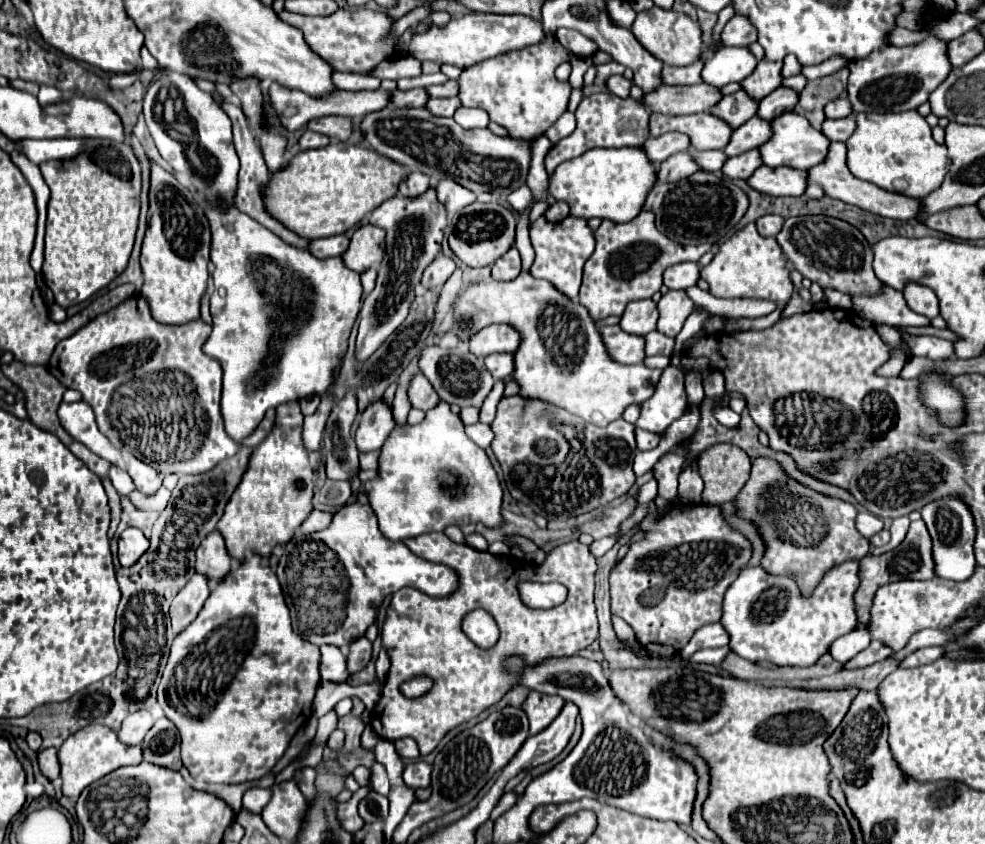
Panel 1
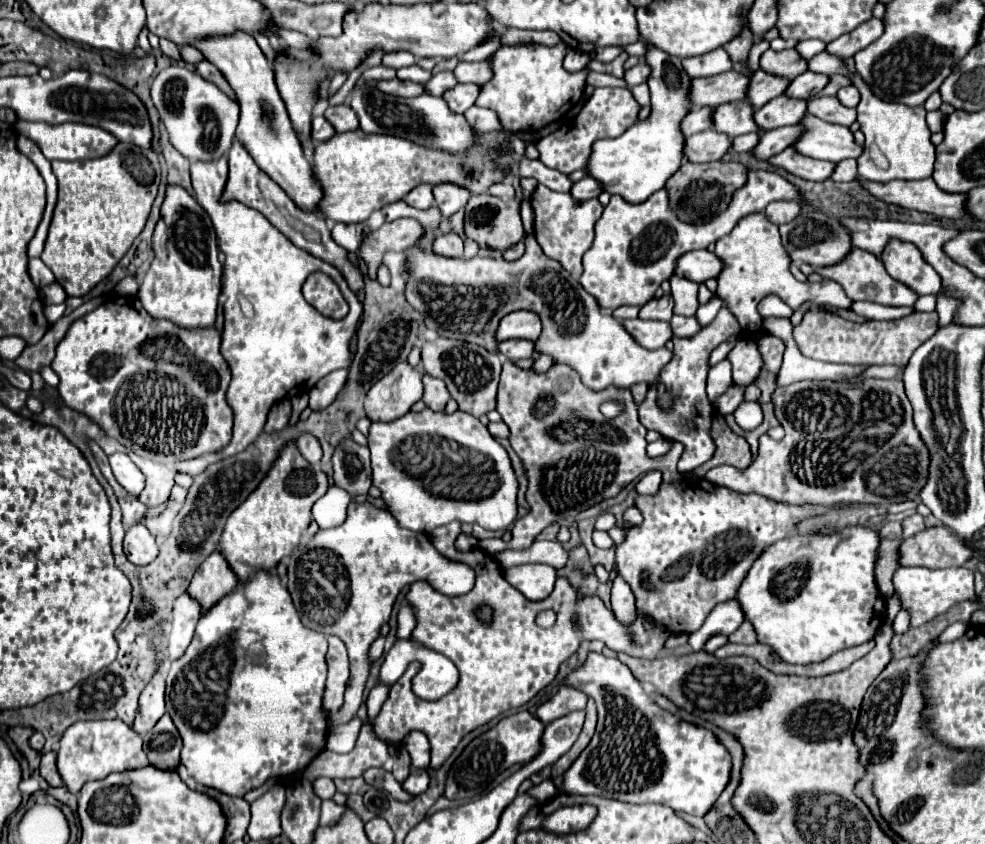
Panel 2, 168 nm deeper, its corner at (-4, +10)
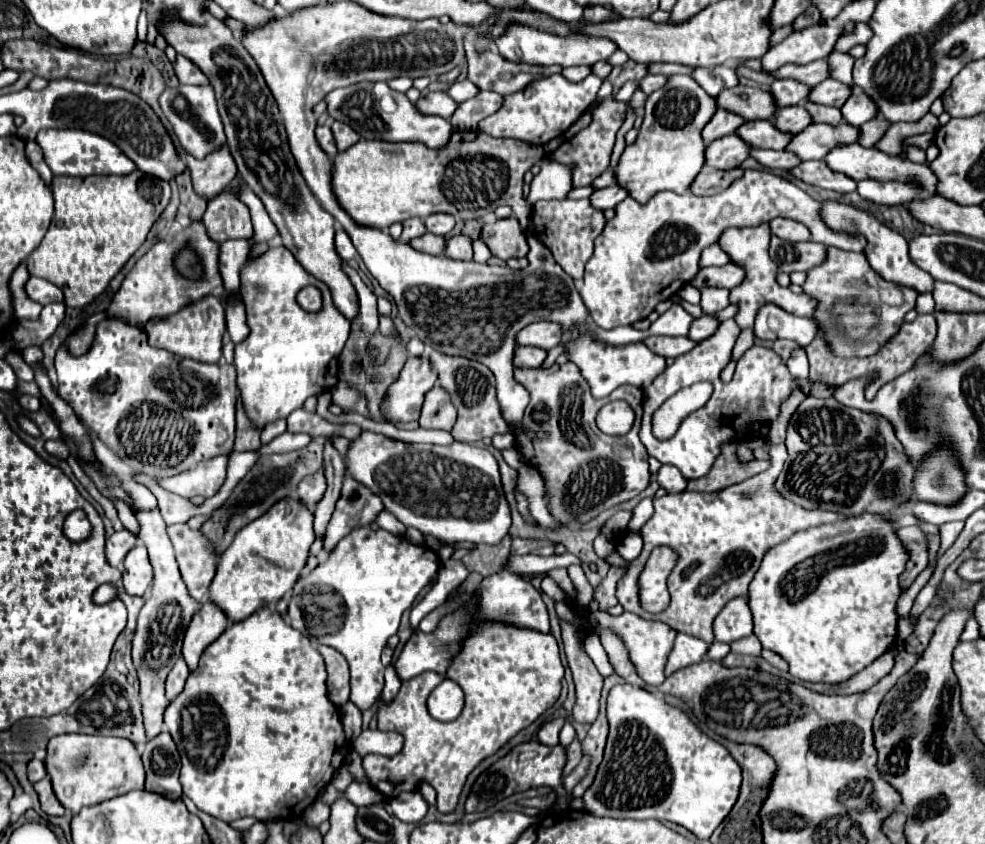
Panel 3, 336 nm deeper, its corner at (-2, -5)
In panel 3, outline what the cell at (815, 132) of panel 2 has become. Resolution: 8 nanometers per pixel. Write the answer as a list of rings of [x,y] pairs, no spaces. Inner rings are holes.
[[[858,143],[854,145],[844,145],[844,147],[836,147],[834,151],[830,151],[826,155],[826,163],[830,169],[848,175],[854,181],[862,181],[862,179],[874,179],[874,181],[902,181],[902,183],[916,183],[920,189],[924,189],[926,195],[938,195],[936,185],[938,179],[934,175],[934,171],[930,171],[928,165],[924,163],[912,163],[904,157],[890,157],[878,149],[866,149]]]

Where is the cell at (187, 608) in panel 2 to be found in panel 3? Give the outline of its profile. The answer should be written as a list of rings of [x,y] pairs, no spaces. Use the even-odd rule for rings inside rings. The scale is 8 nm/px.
[[[180,659],[174,669],[170,671],[168,679],[166,679],[166,697],[168,701],[174,701],[174,697],[180,695],[184,683],[186,683],[186,677],[188,677],[188,667],[184,663],[184,659]]]

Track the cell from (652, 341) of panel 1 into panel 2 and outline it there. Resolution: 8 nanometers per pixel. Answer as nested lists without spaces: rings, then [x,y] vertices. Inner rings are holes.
[[[674,316],[670,320],[672,324],[672,332],[674,338],[684,338],[684,336],[694,336],[696,332],[700,332],[700,326],[696,322],[696,318],[684,318],[684,316]]]

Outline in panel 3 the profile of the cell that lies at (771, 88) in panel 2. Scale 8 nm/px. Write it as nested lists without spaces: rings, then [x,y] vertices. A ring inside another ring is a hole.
[[[778,79],[772,83],[772,95],[780,107],[800,105],[808,99],[810,89],[812,87],[806,87],[804,83],[798,83],[794,79]]]

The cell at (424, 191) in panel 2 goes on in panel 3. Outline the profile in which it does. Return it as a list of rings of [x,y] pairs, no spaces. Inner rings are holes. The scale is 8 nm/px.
[[[414,217],[414,219],[408,219],[404,221],[404,231],[400,235],[400,241],[402,243],[410,243],[410,239],[416,239],[416,237],[422,237],[426,233],[426,227],[424,227],[424,221]]]

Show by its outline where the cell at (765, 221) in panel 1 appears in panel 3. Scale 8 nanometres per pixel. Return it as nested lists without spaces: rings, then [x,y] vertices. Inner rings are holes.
[[[784,217],[772,219],[770,221],[770,231],[776,237],[780,237],[784,241],[792,241],[792,243],[796,243],[796,241],[810,241],[812,239],[806,225],[794,221],[794,219],[784,219]]]

